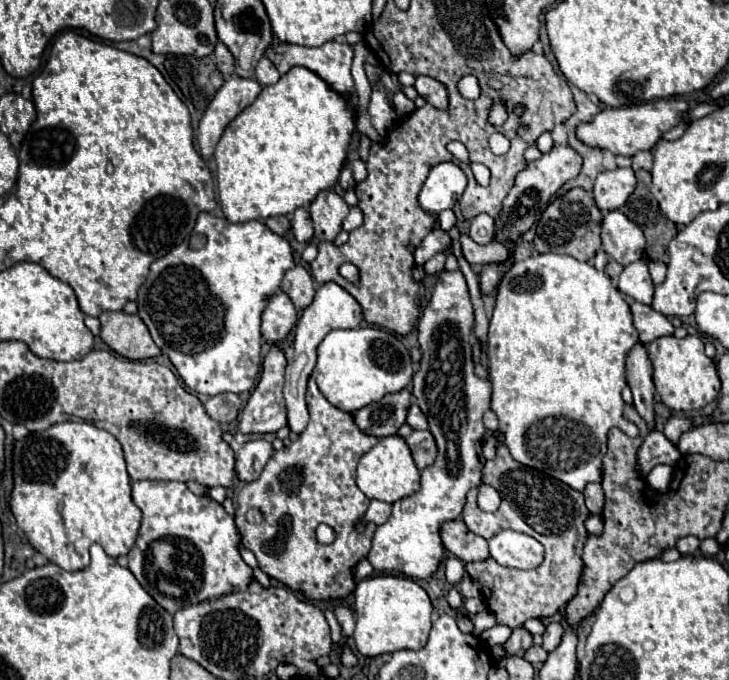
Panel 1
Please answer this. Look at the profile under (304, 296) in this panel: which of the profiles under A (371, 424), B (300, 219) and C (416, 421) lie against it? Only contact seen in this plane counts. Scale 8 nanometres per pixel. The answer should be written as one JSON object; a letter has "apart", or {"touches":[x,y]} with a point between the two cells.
{"A":"apart","B":"apart","C":"apart"}

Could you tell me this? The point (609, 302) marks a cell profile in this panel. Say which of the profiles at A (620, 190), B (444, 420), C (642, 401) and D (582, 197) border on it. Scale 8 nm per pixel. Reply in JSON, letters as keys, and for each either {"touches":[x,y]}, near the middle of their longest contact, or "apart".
{"A":"apart","B":{"touches":[491,391]},"C":{"touches":[625,362]},"D":{"touches":[566,254]}}

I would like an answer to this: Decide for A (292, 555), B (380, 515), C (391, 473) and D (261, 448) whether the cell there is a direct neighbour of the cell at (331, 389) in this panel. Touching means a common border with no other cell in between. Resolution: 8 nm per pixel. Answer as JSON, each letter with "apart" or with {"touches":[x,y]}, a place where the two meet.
{"A":{"touches":[326,397]},"B":"apart","C":"apart","D":"apart"}

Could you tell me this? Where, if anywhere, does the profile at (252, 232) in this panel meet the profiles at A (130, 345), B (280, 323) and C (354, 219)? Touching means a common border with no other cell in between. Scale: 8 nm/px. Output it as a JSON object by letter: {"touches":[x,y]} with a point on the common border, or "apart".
{"A":{"touches":[150,333]},"B":{"touches":[263,311]},"C":"apart"}

